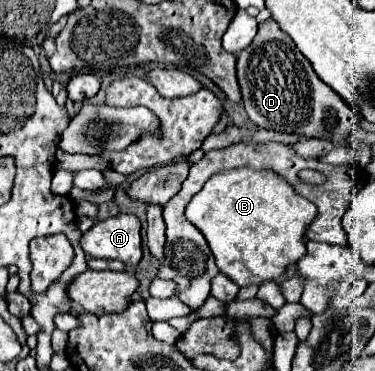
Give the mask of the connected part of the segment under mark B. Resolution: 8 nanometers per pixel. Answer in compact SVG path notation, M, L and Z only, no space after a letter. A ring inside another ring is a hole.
M233 169L213 175L189 201L185 217L205 235L219 271L239 287L279 279L305 253L305 233L317 207L271 171Z

